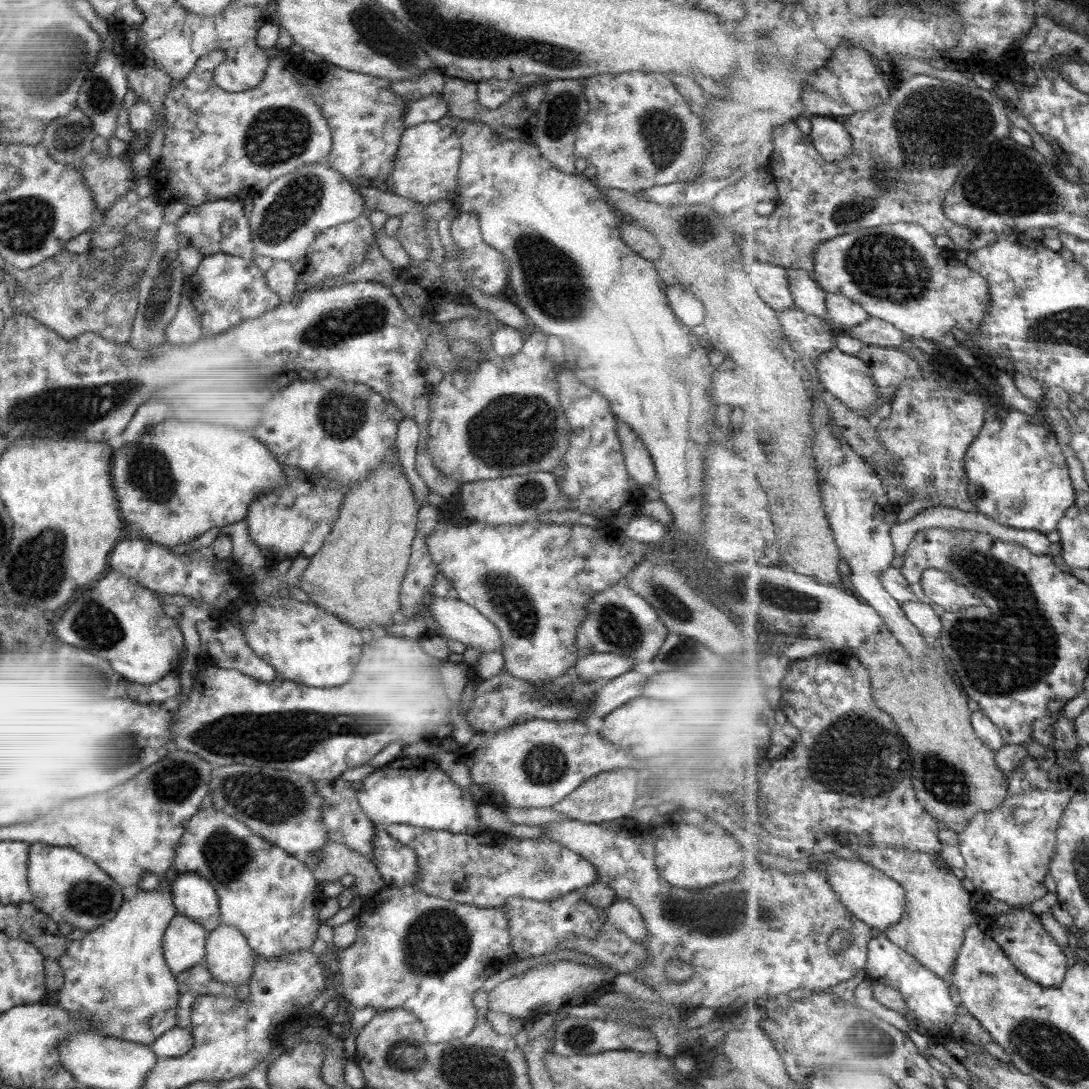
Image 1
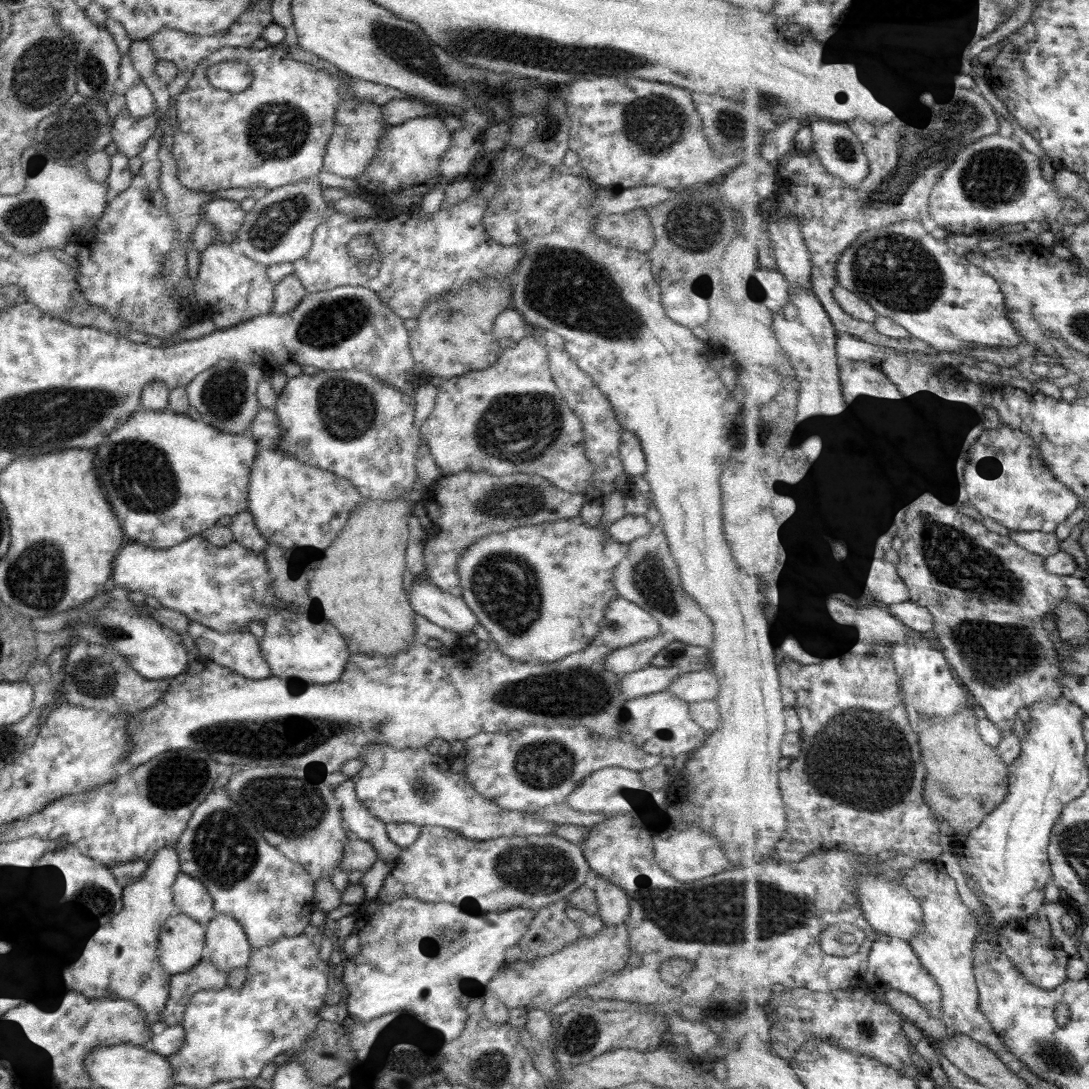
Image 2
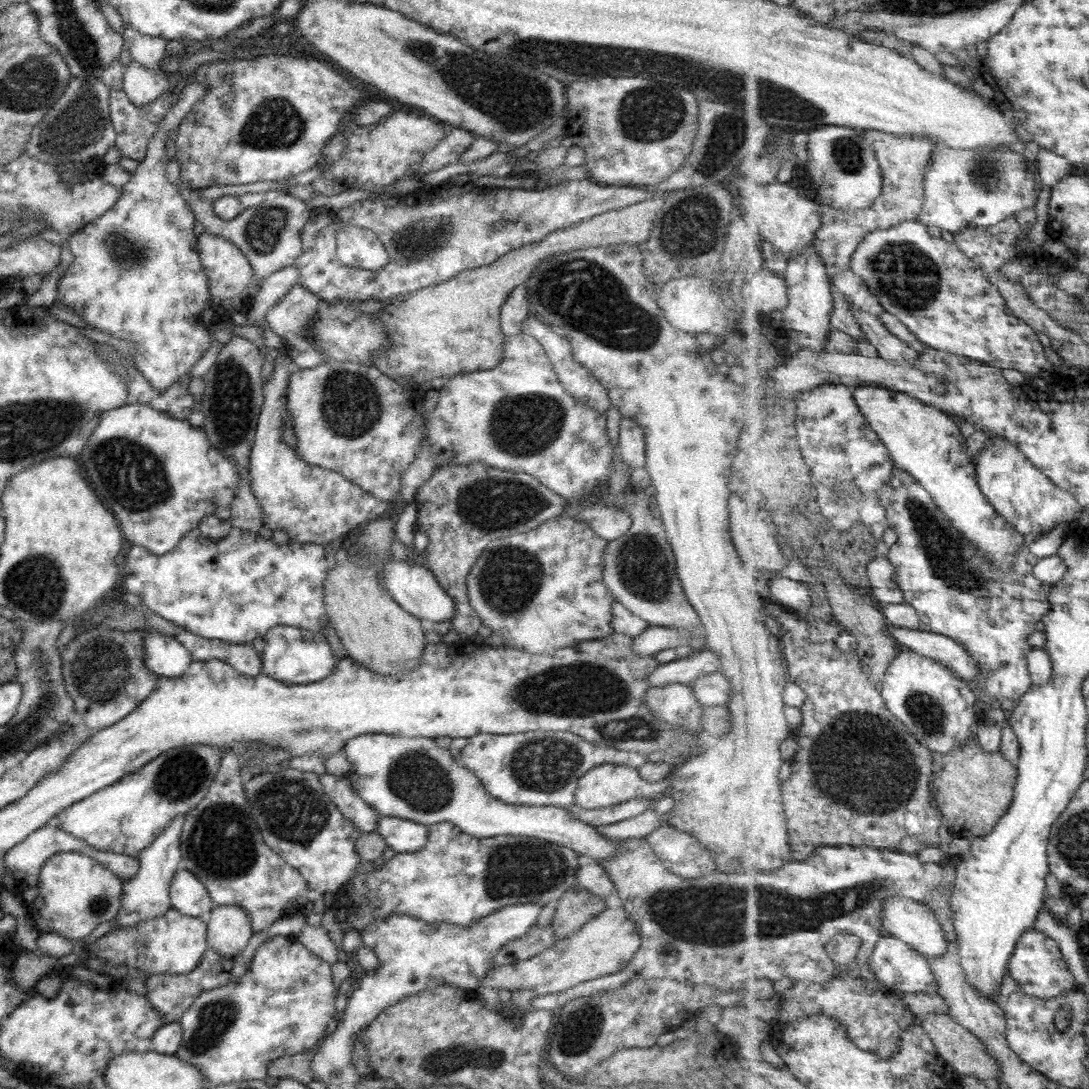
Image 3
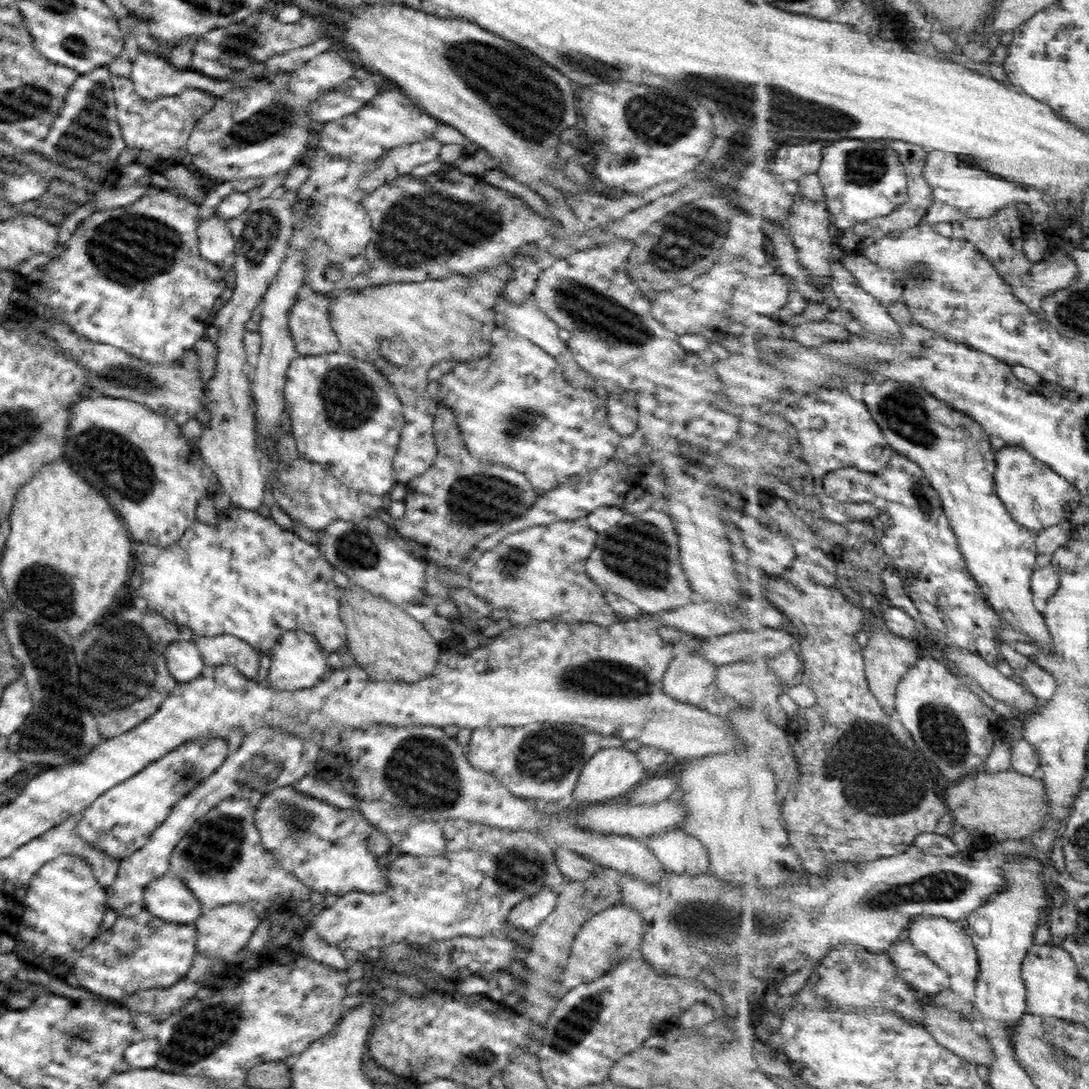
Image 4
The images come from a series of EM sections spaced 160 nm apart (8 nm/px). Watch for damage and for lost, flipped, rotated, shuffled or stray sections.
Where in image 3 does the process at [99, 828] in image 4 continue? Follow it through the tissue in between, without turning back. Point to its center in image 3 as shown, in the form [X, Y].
[123, 818]

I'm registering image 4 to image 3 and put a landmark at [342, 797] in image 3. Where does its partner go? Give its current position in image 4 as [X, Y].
[346, 799]

